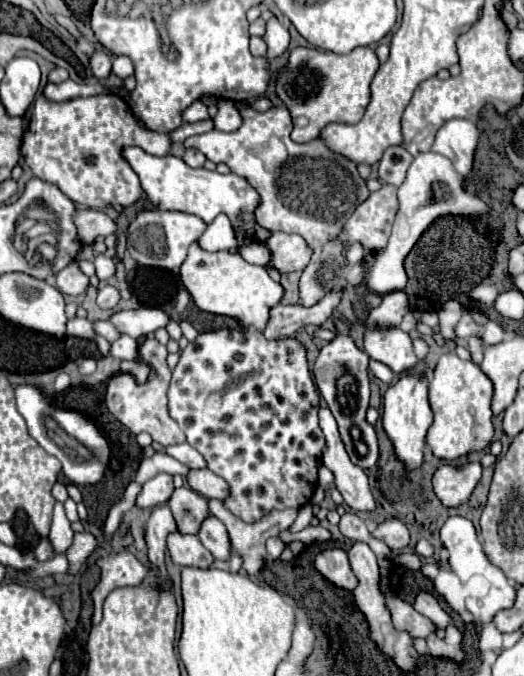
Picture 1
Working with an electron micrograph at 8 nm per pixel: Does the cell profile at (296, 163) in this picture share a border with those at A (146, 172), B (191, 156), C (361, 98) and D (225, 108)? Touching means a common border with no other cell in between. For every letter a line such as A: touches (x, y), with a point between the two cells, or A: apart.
A: touches (251, 187)
B: touches (199, 151)
C: touches (292, 128)
D: touches (234, 129)

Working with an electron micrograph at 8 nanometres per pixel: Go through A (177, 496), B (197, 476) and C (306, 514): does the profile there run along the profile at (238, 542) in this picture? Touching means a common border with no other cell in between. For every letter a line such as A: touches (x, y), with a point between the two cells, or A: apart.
A: touches (207, 506)
B: touches (215, 498)
C: touches (295, 520)

